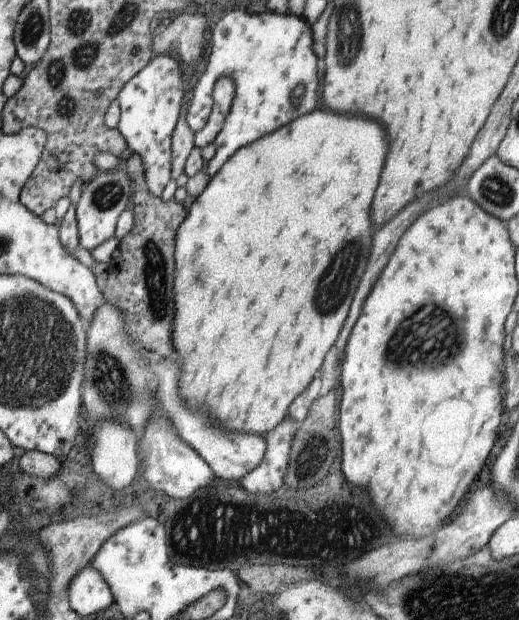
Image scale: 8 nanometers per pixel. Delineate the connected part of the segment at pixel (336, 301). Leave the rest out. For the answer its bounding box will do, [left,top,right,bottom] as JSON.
[172,110,388,435]

